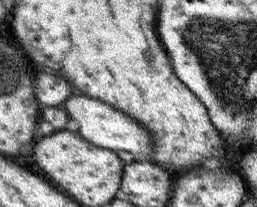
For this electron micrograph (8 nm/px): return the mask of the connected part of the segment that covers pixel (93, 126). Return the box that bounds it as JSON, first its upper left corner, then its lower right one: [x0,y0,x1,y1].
[64,95,152,155]

